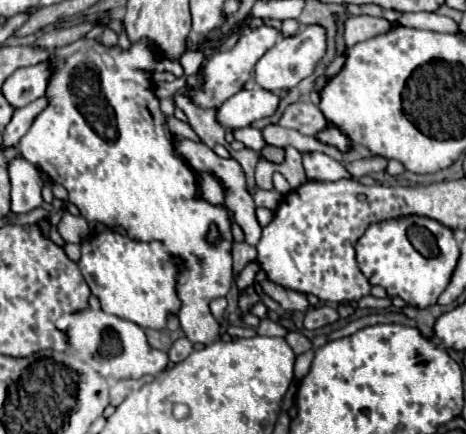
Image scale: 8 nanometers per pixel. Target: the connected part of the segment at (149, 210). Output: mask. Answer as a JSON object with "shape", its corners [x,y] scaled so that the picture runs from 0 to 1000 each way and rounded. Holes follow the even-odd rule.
{"shape":[[[189,85],[116,113],[103,141],[112,154],[112,173],[99,200],[103,242],[69,279],[60,306],[43,320],[39,348],[56,371],[94,394],[112,422],[142,431],[150,468],[167,477],[180,505],[210,509],[232,523],[266,523],[292,555],[343,555],[352,560],[356,578],[395,597],[399,620],[386,634],[386,657],[378,661],[391,694],[391,712],[382,721],[391,763],[412,790],[459,790],[468,781],[472,749],[455,730],[446,698],[464,684],[481,684],[498,657],[494,509],[481,477],[451,472],[438,459],[416,459],[421,403],[399,380],[399,371],[378,357],[365,316],[352,316],[356,279],[343,260],[343,233],[326,191],[326,173],[343,164],[391,177],[391,150],[373,136],[361,136],[318,90],[283,99],[279,113],[262,113],[253,104],[227,108]],[[455,514],[464,514],[481,537],[481,555],[472,555],[472,565],[446,565],[446,555],[438,555]]]}

